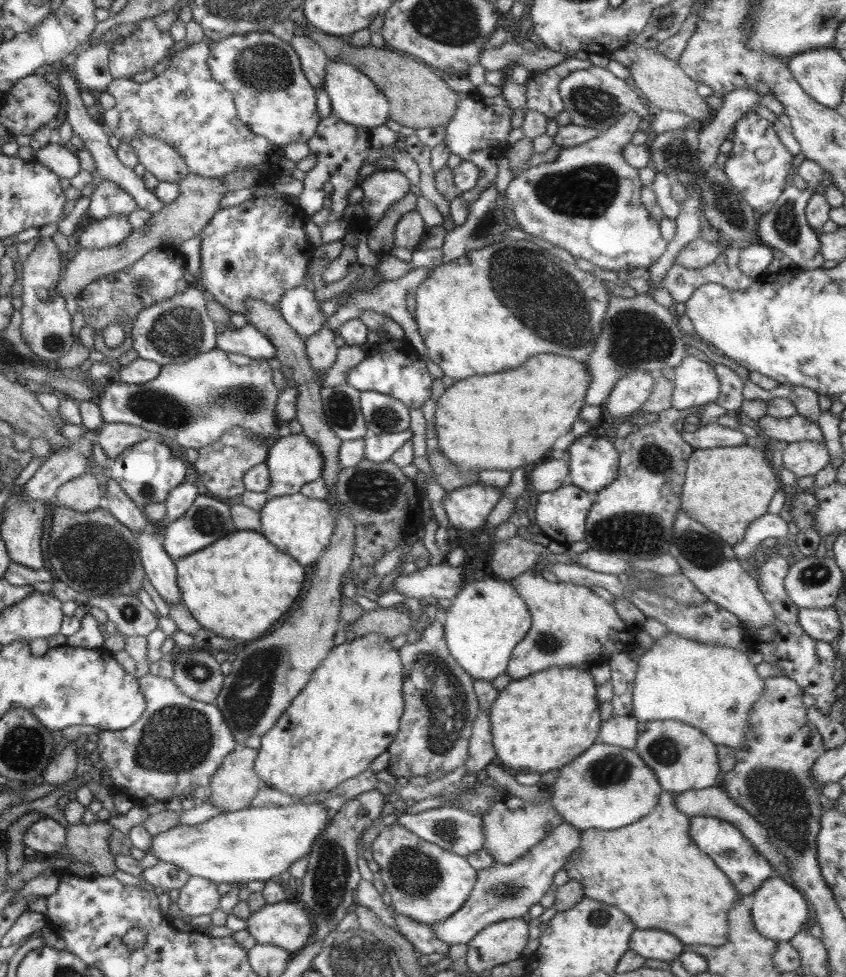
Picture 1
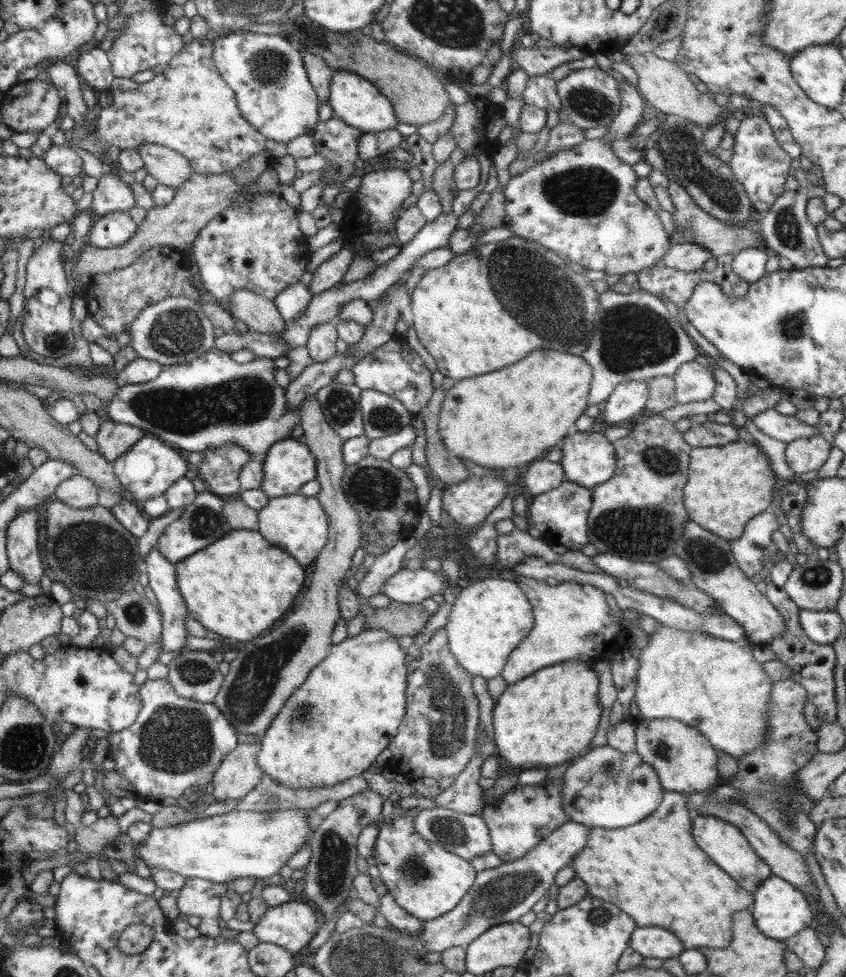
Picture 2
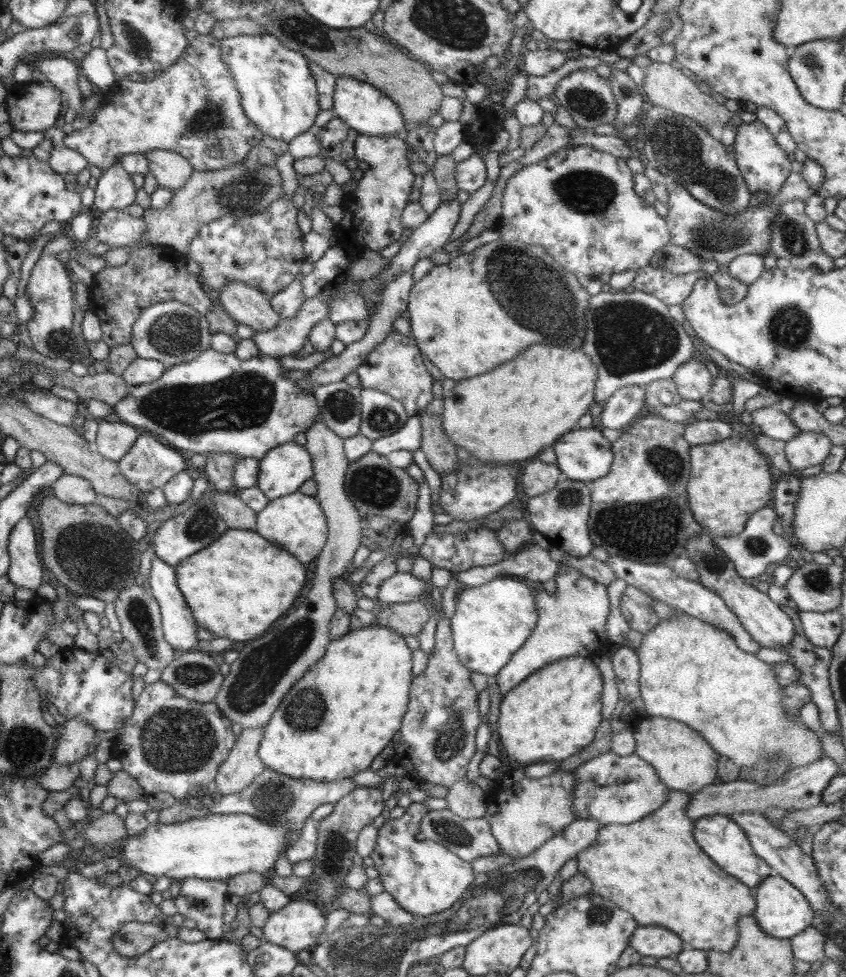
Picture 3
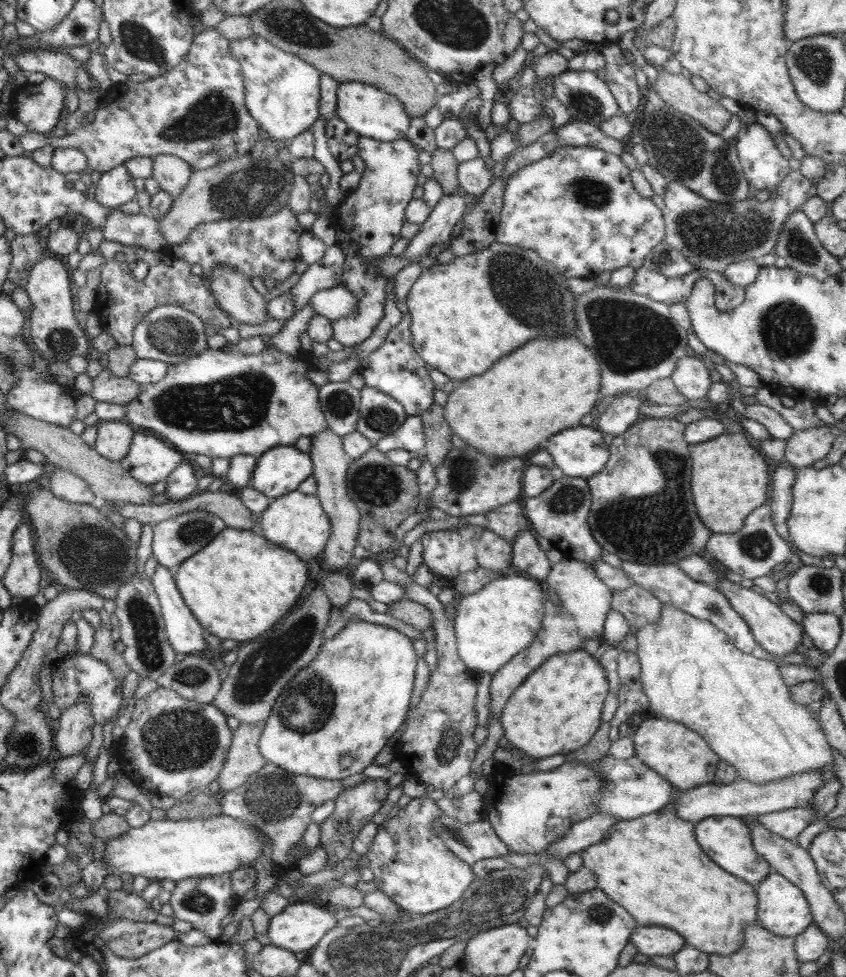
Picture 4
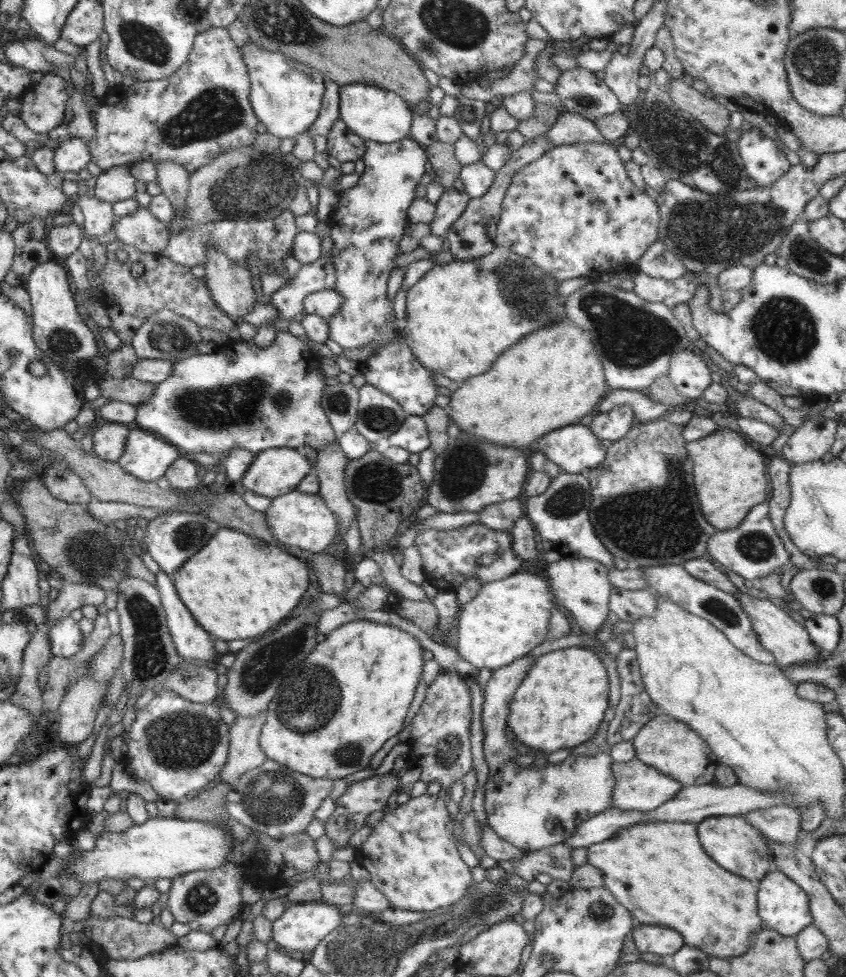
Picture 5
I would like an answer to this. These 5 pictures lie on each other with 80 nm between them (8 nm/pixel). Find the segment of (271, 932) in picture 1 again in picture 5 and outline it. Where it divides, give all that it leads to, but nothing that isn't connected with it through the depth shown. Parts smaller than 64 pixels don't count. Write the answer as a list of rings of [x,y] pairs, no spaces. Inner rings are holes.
[[[307,901],[288,903],[282,916],[273,922],[272,940],[288,952],[298,951],[307,957],[326,936],[340,925],[341,917],[335,905]]]

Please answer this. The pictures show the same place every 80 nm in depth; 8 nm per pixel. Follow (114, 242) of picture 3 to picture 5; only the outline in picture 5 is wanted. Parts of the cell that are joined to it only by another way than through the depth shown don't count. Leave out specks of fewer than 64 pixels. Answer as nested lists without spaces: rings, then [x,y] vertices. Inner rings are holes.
[[[140,206],[129,215],[116,216],[112,232],[125,245],[154,255],[167,247],[171,233],[169,226],[160,222],[147,208]]]

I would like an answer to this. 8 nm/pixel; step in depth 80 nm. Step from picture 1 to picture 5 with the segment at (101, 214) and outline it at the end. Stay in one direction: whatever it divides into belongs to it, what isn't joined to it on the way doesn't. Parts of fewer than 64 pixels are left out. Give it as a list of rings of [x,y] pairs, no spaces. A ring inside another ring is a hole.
[[[129,165],[110,167],[96,178],[94,197],[112,204],[119,200],[132,198],[136,193],[134,183],[137,178]]]

